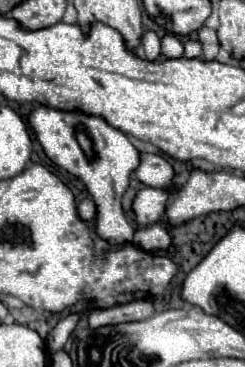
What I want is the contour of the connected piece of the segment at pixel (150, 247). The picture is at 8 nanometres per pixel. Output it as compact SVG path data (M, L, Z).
M150 226L144 228L140 232L136 232L134 236L134 244L148 250L148 252L156 252L156 250L166 250L172 244L172 236L164 226Z

